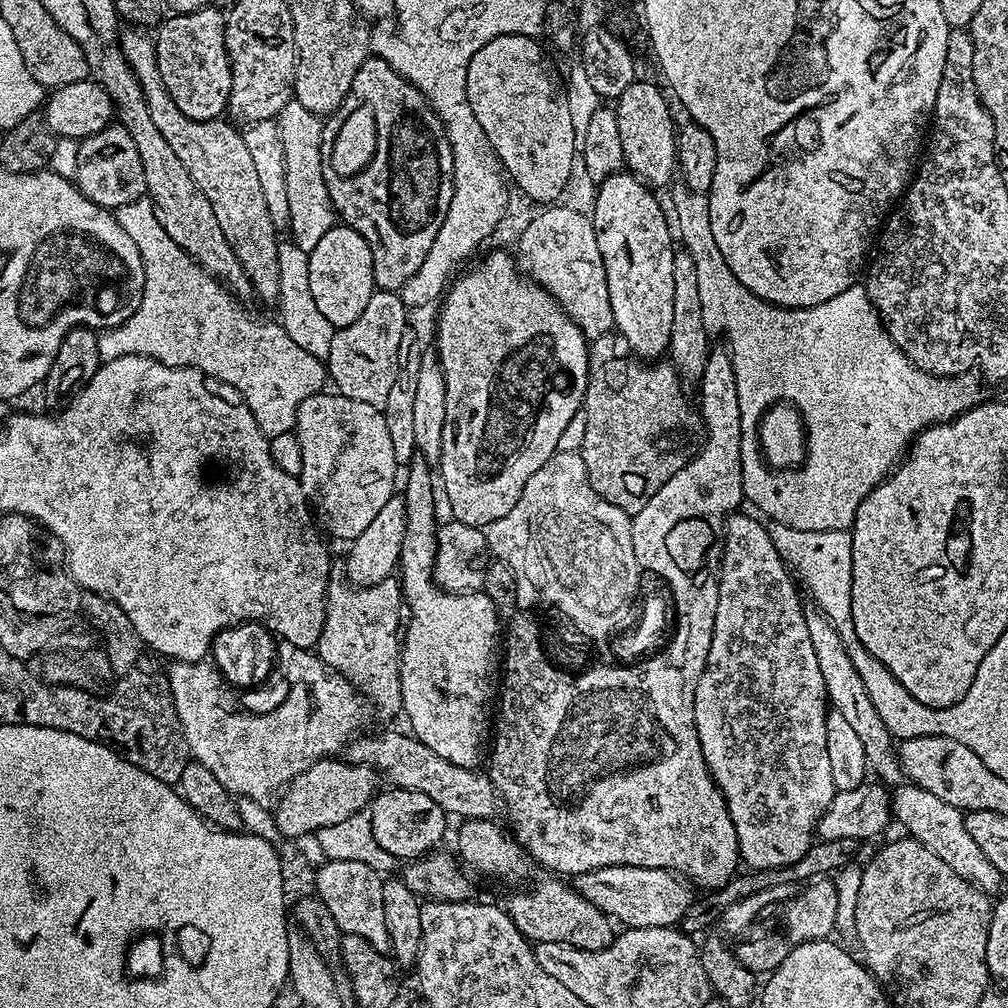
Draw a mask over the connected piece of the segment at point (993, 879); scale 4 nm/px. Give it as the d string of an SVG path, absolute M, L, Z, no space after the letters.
M904 782L891 793L892 815L895 823L901 824L905 828L907 835L913 840L917 840L926 850L938 854L958 878L966 878L966 882L973 884L985 894L999 893L1002 873L986 858L978 842L970 838L970 830L966 830L964 825L965 813L959 808L950 806L950 802L942 802L942 798L937 798L935 794L930 794L930 790L919 788L917 784Z

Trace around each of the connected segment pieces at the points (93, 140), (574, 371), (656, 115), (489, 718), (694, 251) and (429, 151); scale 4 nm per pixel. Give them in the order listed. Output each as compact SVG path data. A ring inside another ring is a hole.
M118 122L107 124L98 134L90 134L76 146L76 174L74 183L80 189L80 193L90 202L94 202L97 208L115 210L124 204L131 204L133 200L141 199L146 192L146 174L142 170L142 161L138 158L138 150L130 134Z
M511 251L492 252L485 260L478 261L465 276L457 275L454 283L447 289L439 308L440 321L436 324L434 352L446 380L446 426L442 426L442 458L438 465L439 479L440 476L444 479L442 496L443 499L444 496L448 499L448 508L452 511L451 519L462 522L466 526L487 529L489 524L498 522L498 518L506 518L506 514L514 510L518 498L522 498L522 490L526 490L526 482L530 482L531 476L540 467L546 466L548 459L557 452L558 438L562 430L566 430L570 418L574 418L574 414L581 411L588 385L590 344L584 339L582 329L560 309L560 303L542 285L529 280L520 271L515 255Z
M636 78L626 90L623 90L621 96L614 100L618 135L622 138L624 168L653 190L661 190L660 188L664 187L667 189L678 172L676 163L678 124L677 121L672 121L672 112L668 109L669 97L665 96L660 93L658 85Z
M419 458L413 459L412 463L407 465L406 472L408 477L402 480L402 495L406 502L406 532L402 538L402 554L398 565L398 579L402 589L402 600L406 605L406 612L412 617L407 617L406 627L402 632L402 643L400 645L400 685L402 686L402 712L408 715L408 724L411 735L421 740L426 746L430 746L430 750L434 750L434 754L438 754L438 758L446 758L446 762L454 762L454 766L462 766L463 768L481 767L482 761L486 756L486 745L490 740L490 729L494 724L493 709L488 709L488 703L493 703L494 697L498 692L498 637L502 632L502 620L497 613L494 602L490 600L487 594L481 590L478 592L445 592L439 584L436 583L432 571L434 570L434 562L436 561L436 534L438 531L438 519L436 520L436 496L438 500L438 492L432 489L432 476L434 480L433 469L425 460Z
M676 182L671 185L670 193L672 192L672 204L676 207L676 220L674 216L674 224L678 229L678 240L682 243L683 251L686 251L690 254L690 258L694 260L694 270L698 270L698 294L700 295L702 301L702 322L706 322L709 333L716 334L716 332L721 332L722 335L728 339L728 344L726 343L726 351L729 356L732 358L732 365L734 366L734 382L738 386L738 411L742 414L742 438L740 439L740 458L742 460L742 490L744 491L745 501L750 505L753 504L757 508L755 511L759 513L761 517L769 516L767 519L772 522L779 522L782 524L790 525L794 530L848 530L851 529L854 518L858 514L858 506L865 498L870 494L872 490L878 487L881 482L883 482L888 475L901 463L902 457L905 455L906 449L911 445L912 441L916 439L917 435L924 431L925 428L931 428L933 424L943 424L946 420L952 420L956 416L961 416L966 410L975 408L977 404L981 403L982 395L980 396L980 388L976 385L975 375L965 374L962 376L935 376L933 372L928 372L924 368L920 368L917 364L911 360L907 354L900 349L899 346L894 343L890 338L888 329L884 327L884 322L881 317L880 311L872 305L872 299L868 296L868 289L863 283L857 282L851 284L846 290L842 290L842 294L838 294L835 298L829 298L827 302L818 302L818 306L806 306L805 308L780 308L777 304L767 304L762 298L758 298L750 290L746 290L746 286L742 286L742 282L738 282L738 278L734 276L730 270L730 266L726 266L726 258L718 250L718 242L714 242L714 234L710 230L710 214L708 213L708 198L705 193L695 192L690 190L682 182ZM781 402L787 402L800 412L801 418L804 420L804 428L807 432L807 456L804 458L802 464L797 467L795 470L773 470L765 463L765 458L763 453L760 451L760 440L759 440L759 426L760 420L764 416L764 412L767 411L773 404L779 404Z
M372 54L358 66L358 74L354 74L350 94L346 94L342 106L323 121L322 178L326 178L330 202L337 217L366 238L370 258L374 258L374 282L381 292L399 292L410 278L414 278L418 266L426 262L434 238L438 238L438 226L442 226L446 210L450 210L450 164L442 152L440 157L428 133L428 116L430 120L424 95L413 84L408 84L394 66Z

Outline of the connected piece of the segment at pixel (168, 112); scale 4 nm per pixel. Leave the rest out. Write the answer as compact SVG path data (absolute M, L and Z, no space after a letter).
M121 31L120 48L142 86L142 94L146 98L146 106L150 106L150 118L153 119L154 126L162 133L162 138L166 138L166 143L173 148L174 154L178 154L182 166L186 166L190 178L194 178L194 186L198 186L198 190L206 194L210 206L214 206L214 218L218 218L218 226L222 226L226 242L230 242L246 278L252 283L254 296L275 305L280 298L278 246L281 241L267 210L261 180L253 159L246 150L243 135L239 131L236 133L227 119L186 118L186 114L182 114L178 106L174 106L174 98L170 98L166 86L162 86L162 74L158 74L156 41L147 31Z

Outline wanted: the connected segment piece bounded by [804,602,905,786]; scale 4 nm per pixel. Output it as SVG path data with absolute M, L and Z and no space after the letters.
M804 604L806 630L810 630L810 642L814 642L814 655L818 657L818 666L822 669L822 678L826 682L829 705L850 722L850 727L858 733L862 741L862 750L866 750L869 769L877 772L885 785L896 786L905 779L904 769L900 766L897 745L887 726L882 722L878 710L874 710L874 702L870 702L870 694L866 694L866 686L862 682L858 670L854 670L854 662L850 662L850 654L838 634L832 621L824 617L824 613L815 604Z

